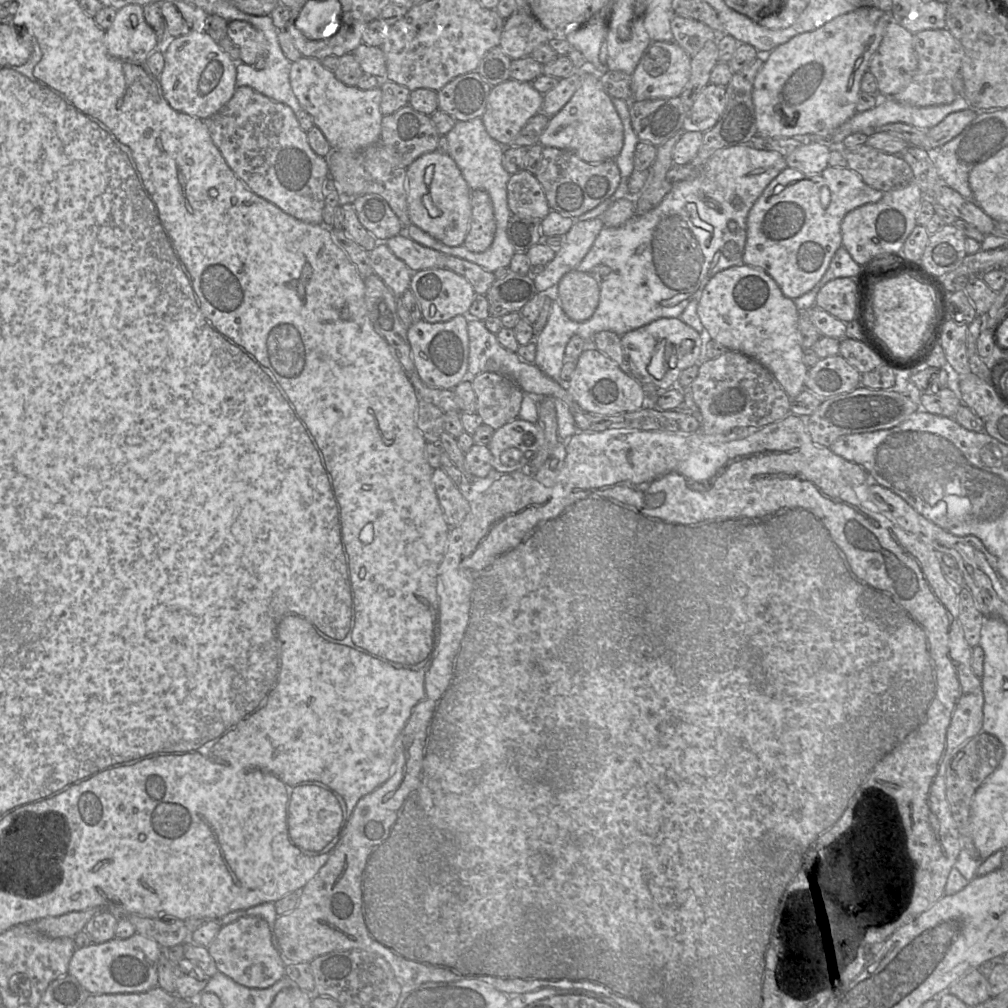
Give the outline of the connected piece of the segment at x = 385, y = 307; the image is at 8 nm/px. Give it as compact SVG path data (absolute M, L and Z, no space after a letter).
M375 273L364 278L365 301L374 330L391 346L408 377L416 368L406 327L397 311L397 297Z

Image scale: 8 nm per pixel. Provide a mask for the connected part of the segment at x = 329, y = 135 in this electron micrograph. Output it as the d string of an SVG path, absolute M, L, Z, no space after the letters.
M304 56L291 64L290 85L302 110L311 116L314 125L322 131L333 150L357 152L380 142L383 114L380 110L381 89L379 86L368 90L348 86L339 81L334 71L324 67L320 60Z

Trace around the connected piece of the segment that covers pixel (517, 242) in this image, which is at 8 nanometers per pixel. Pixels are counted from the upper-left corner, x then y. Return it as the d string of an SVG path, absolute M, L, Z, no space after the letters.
M511 214L507 234L515 252L526 253L532 246L541 242L541 220Z

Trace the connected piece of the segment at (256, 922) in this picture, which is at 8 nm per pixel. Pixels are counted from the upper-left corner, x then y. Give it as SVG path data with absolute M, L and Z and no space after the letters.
M240 917L223 925L207 949L221 973L248 988L268 988L285 975L286 962L273 946L269 926L261 917Z

